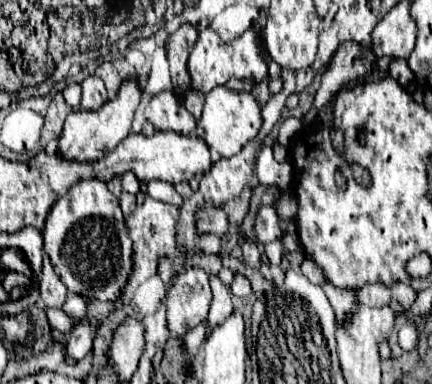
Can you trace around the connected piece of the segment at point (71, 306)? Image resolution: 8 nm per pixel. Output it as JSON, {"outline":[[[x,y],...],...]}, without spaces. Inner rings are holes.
{"outline":[[[69,294],[67,296],[67,302],[63,304],[63,310],[75,318],[75,320],[83,320],[87,316],[87,300],[83,296],[77,296],[77,294]]]}

